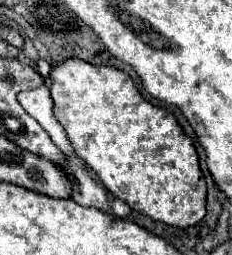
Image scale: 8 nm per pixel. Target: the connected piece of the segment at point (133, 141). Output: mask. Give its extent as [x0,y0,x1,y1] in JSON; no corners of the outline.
[50,59,206,229]

